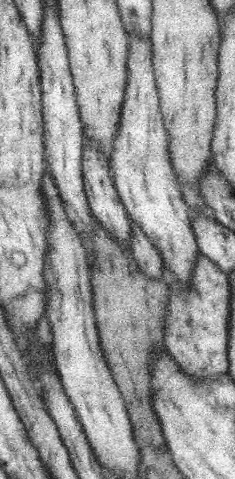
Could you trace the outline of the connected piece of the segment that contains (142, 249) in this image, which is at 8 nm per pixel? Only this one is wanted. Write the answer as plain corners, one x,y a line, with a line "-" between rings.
130,221
129,248
130,255
135,260
138,269
156,281
162,281
161,256
156,252
154,245
148,241
142,229
134,224
134,221

